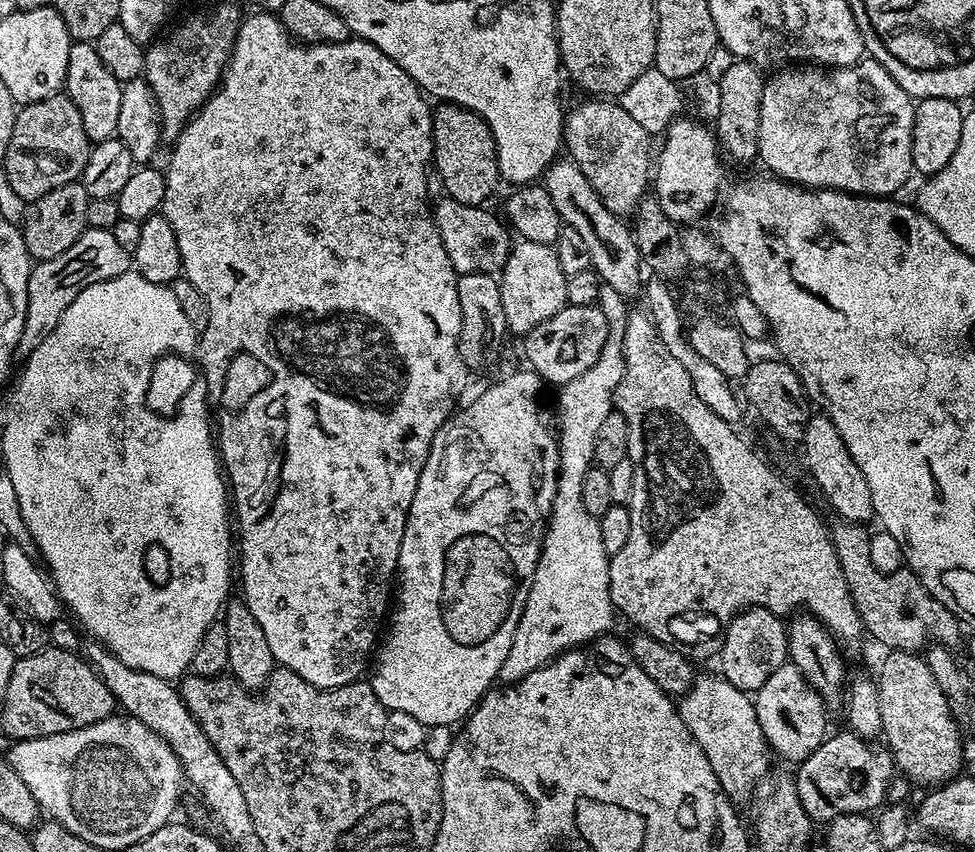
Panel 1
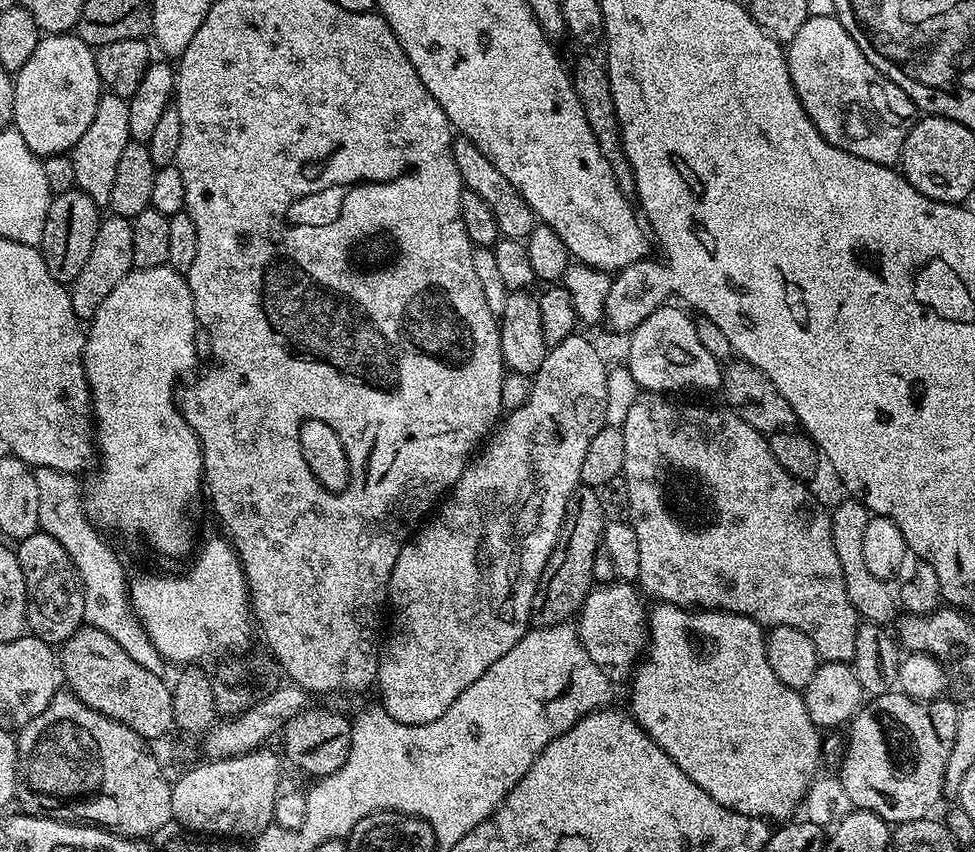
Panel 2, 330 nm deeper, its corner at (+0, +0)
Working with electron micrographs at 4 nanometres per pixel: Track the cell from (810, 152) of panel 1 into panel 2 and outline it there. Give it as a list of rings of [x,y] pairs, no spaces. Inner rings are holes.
[[[835,15],[809,16],[806,22],[802,22],[798,34],[787,41],[786,55],[790,82],[794,82],[794,90],[802,102],[802,108],[806,110],[810,122],[814,122],[818,134],[822,134],[830,146],[846,150],[858,158],[866,158],[866,162],[892,166],[899,161],[906,138],[918,119],[916,104],[868,61],[866,54],[858,50],[858,42],[850,38]]]

